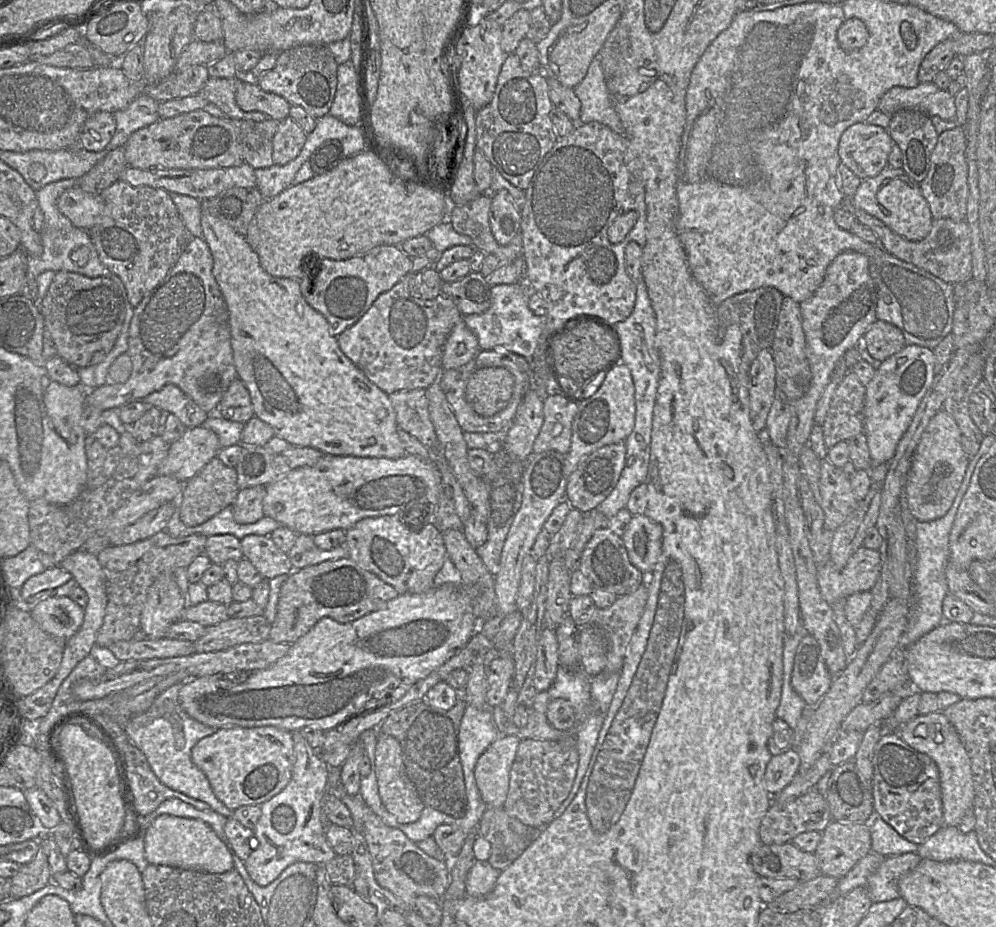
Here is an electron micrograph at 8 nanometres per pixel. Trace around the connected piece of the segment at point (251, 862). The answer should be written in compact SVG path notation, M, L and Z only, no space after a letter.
M299 731L292 732L295 762L288 785L260 805L261 816L253 830L257 847L243 861L250 878L259 886L272 883L291 864L309 862L325 865L336 853L326 837L329 825L324 814L328 796L329 767Z

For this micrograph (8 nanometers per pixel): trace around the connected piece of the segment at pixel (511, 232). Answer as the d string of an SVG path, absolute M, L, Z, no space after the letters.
M507 190L491 193L489 222L495 240L506 245L520 232L521 213Z

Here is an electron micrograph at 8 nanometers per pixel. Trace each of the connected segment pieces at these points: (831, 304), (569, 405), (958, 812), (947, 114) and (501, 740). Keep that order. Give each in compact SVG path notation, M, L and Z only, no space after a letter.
M848 250L828 265L823 281L813 295L799 303L812 378L805 395L790 403L790 421L783 452L799 457L808 444L817 402L839 361L847 351L860 345L864 334L877 321L877 302L877 286L870 275L867 256Z
M559 394L544 400L544 420L533 444L533 454L556 451L567 454L571 446L572 422L578 410L578 401Z
M943 711L917 715L896 733L912 748L928 755L937 765L941 787L944 826L959 826L974 806L974 780L970 758L954 726Z
M933 81L920 83L915 88L893 87L883 95L877 109L890 117L901 110L916 110L926 113L930 117L939 116L945 121L955 121L956 119L955 96L952 96L947 90L938 88Z
M514 735L500 736L479 757L475 779L488 807L503 807L510 783L510 771L521 739Z

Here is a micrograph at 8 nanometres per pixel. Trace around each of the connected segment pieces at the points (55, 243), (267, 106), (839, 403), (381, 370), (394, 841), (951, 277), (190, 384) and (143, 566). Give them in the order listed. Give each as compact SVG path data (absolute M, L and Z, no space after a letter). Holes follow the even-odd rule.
M65 179L46 185L37 191L38 209L44 216L44 228L40 233L43 245L43 253L39 257L29 257L27 269L26 290L23 293L34 301L37 307L37 277L44 271L51 270L54 272L68 271L82 274L89 278L106 277L111 279L118 286L124 301L128 301L125 287L121 279L110 272L100 261L98 253L92 243L92 239L88 231L76 228L58 209L58 198L69 188L78 186L78 179ZM86 246L90 249L90 257L88 263L84 267L80 267L73 262L71 254L79 247Z
M242 82L236 91L236 103L245 112L259 111L268 115L268 119L282 121L289 116L291 105L289 102L274 93L262 90L256 82Z
M849 371L836 388L822 424L827 449L864 432L866 387Z
M427 268L409 272L389 291L380 294L368 311L337 337L341 351L386 394L400 390L427 389L442 369L444 345L463 315L454 301L441 290L441 271Z
M372 810L366 814L364 836L371 854L378 884L415 909L419 896L441 900L451 883L449 860L437 860L420 849L415 842L397 828L386 825Z
M844 197L843 206L851 211L858 222L875 233L878 243L892 256L914 264L953 285L964 284L972 278L971 236L966 221L957 222L949 218L933 219L931 230L923 240L909 241L894 233L876 217L855 207L850 199Z
M201 237L190 238L164 280L134 309L128 333L127 354L132 361L129 379L123 384L105 384L90 390L86 397L86 405L101 411L119 409L128 403L142 401L167 384L173 384L205 412L216 414L222 397L230 384L237 379L237 370L231 345L229 310L212 269L213 257L207 242Z
M160 531L132 544L110 545L103 549L96 557L105 575L107 606L95 644L109 647L114 642L132 639L140 629L141 612L150 586L162 573L174 573L177 568L187 568L197 556L204 554L206 540L207 537L200 534L173 537L166 531Z

